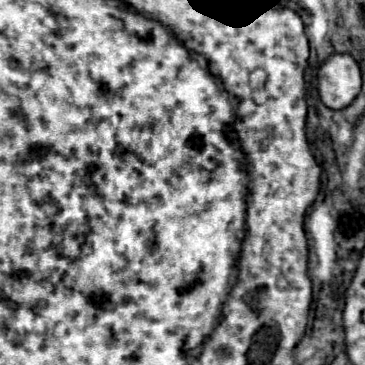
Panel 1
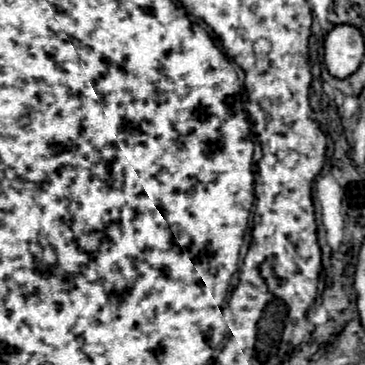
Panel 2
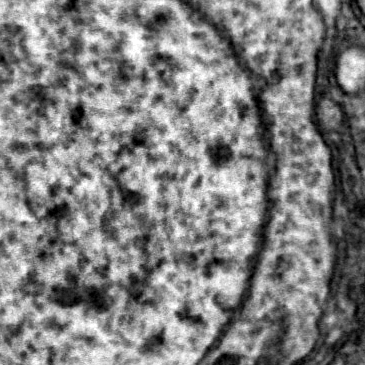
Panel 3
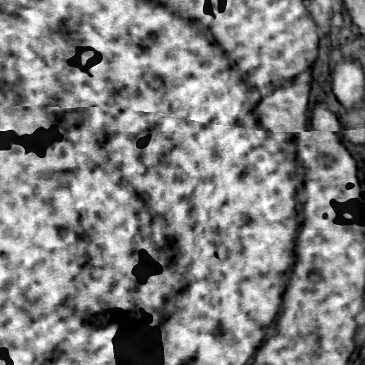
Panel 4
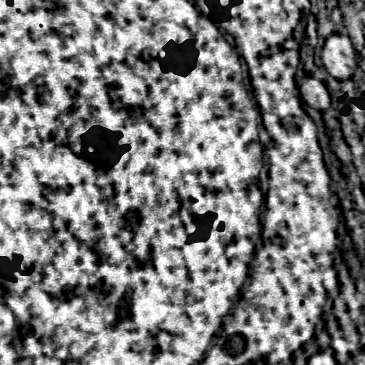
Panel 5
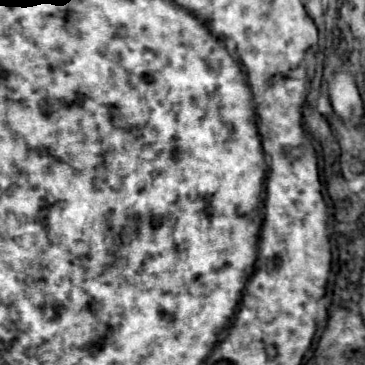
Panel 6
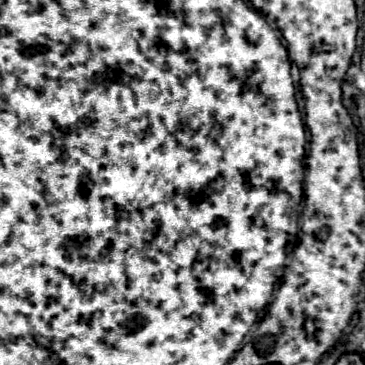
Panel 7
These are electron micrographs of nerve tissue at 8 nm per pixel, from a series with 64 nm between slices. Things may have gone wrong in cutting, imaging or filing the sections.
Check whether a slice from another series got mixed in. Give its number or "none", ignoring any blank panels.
none

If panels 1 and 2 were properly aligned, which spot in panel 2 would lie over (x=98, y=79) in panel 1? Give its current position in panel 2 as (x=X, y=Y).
(x=101, y=54)

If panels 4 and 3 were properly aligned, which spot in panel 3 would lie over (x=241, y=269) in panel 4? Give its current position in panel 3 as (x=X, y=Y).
(x=211, y=252)

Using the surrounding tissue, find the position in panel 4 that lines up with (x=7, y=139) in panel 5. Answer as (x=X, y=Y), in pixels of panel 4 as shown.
(x=45, y=163)

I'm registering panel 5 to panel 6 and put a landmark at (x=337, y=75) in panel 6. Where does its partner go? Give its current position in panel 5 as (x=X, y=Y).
(x=332, y=41)

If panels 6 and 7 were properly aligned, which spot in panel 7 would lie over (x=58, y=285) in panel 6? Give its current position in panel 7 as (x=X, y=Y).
(x=98, y=262)

